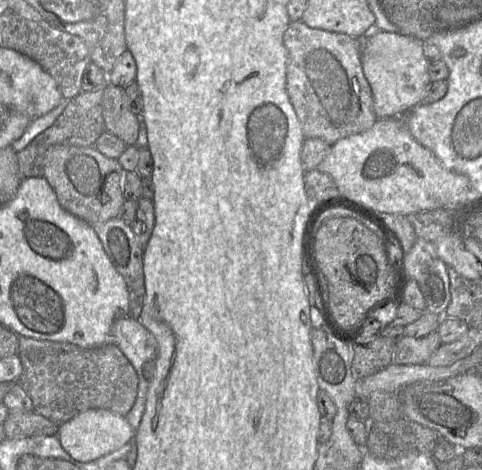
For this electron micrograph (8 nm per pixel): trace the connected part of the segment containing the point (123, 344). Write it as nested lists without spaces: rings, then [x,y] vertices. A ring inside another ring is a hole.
[[[128,316],[116,323],[116,345],[133,365],[138,376],[137,397],[125,416],[136,430],[145,411],[150,377],[148,363],[156,360],[157,342],[153,334],[138,319]]]

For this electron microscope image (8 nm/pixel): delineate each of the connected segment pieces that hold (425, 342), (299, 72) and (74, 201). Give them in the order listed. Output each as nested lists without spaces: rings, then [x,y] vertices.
[[[437,330],[420,338],[406,335],[396,343],[393,362],[404,365],[425,364],[441,344]]]
[[[290,22],[283,36],[288,50],[286,88],[305,138],[321,138],[333,145],[339,139],[362,133],[378,120],[370,85],[364,76],[359,39],[343,33]]]
[[[59,144],[51,147],[46,153],[42,174],[54,189],[61,207],[90,225],[118,217],[126,200],[123,192],[127,171],[117,159],[105,156],[93,146]]]

